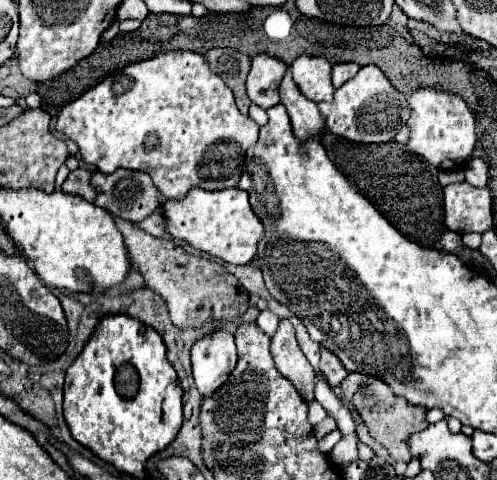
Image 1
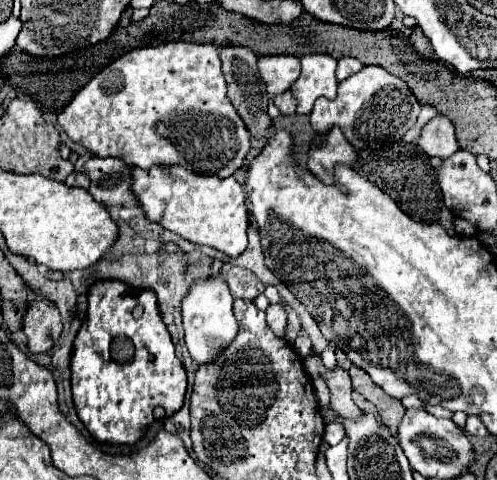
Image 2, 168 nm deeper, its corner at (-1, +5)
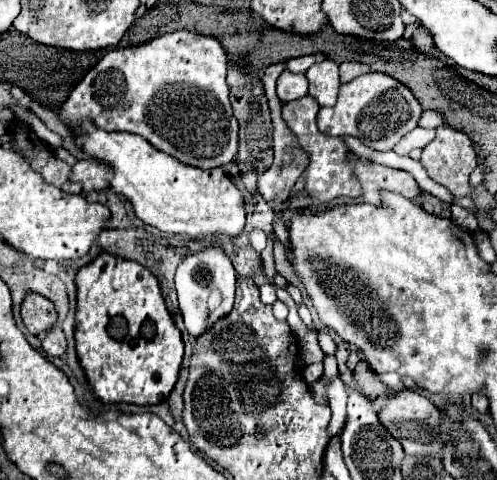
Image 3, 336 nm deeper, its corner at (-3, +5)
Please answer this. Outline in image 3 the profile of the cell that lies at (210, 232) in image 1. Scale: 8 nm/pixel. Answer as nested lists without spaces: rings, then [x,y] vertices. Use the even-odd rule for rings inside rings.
[[[84,124],[82,132],[76,134],[76,144],[86,150],[90,156],[100,158],[102,162],[108,162],[114,170],[112,178],[112,190],[124,194],[132,206],[136,216],[150,226],[156,226],[158,230],[166,234],[184,236],[188,240],[198,240],[212,234],[224,234],[224,236],[238,236],[244,230],[246,224],[246,204],[244,194],[234,186],[232,178],[222,170],[198,170],[194,166],[182,164],[176,158],[156,150],[152,144],[148,144],[142,136],[130,134],[130,132],[106,132],[100,128],[94,128],[92,124]]]

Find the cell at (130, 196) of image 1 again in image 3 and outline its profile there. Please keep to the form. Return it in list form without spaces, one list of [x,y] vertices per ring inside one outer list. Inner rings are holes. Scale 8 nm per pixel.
[[[88,158],[88,160],[80,160],[70,174],[72,182],[80,182],[84,188],[84,194],[90,192],[102,192],[110,188],[110,180],[112,180],[114,172],[112,168],[96,158]]]

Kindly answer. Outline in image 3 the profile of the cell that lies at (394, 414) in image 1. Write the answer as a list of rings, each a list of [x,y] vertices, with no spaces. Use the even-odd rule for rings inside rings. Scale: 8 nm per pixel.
[[[360,360],[352,374],[354,374],[354,380],[358,382],[358,386],[362,388],[362,392],[364,392],[366,396],[370,396],[370,398],[382,396],[382,394],[384,394],[384,396],[392,396],[392,392],[388,392],[386,384],[378,380],[378,376],[368,368],[366,362]]]

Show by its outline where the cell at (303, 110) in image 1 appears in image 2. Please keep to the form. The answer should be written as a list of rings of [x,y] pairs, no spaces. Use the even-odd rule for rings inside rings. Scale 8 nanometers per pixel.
[[[340,128],[330,130],[324,138],[322,146],[310,146],[308,150],[308,170],[320,178],[324,184],[336,184],[334,166],[344,164],[350,168],[358,166],[358,152],[344,138]]]

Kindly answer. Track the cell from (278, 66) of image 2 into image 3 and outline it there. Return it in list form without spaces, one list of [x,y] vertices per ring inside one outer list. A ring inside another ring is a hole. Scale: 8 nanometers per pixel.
[[[318,54],[300,56],[300,58],[290,58],[290,60],[286,62],[286,70],[290,70],[292,74],[304,74],[312,64],[316,64],[316,62],[320,62],[320,60],[324,60],[324,58],[318,56]]]

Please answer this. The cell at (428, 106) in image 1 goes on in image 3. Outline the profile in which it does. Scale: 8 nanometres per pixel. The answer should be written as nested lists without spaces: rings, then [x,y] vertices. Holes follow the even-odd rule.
[[[414,128],[414,130],[410,130],[396,146],[394,146],[394,152],[396,154],[400,154],[400,156],[404,156],[404,154],[408,154],[410,150],[414,150],[414,148],[424,148],[428,142],[432,142],[434,140],[434,130],[430,130],[430,128]]]

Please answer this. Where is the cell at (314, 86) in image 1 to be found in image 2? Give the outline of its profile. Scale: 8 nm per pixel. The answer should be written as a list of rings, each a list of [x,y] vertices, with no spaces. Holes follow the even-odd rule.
[[[308,54],[300,58],[302,74],[292,84],[292,92],[298,98],[298,114],[310,114],[316,98],[336,98],[336,60],[328,54]]]

